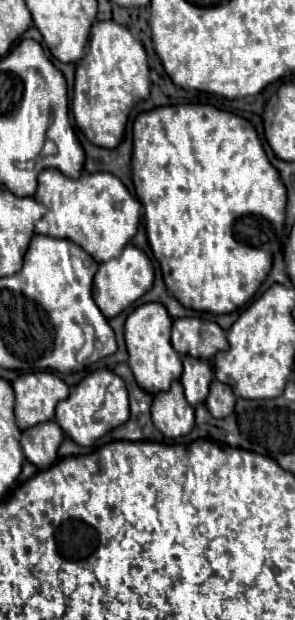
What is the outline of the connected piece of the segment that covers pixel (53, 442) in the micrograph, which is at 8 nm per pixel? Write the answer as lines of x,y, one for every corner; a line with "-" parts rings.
56,421
38,423
22,433
22,449
30,463
34,463
38,469
48,469
56,461
58,447
64,439
62,429
56,425

